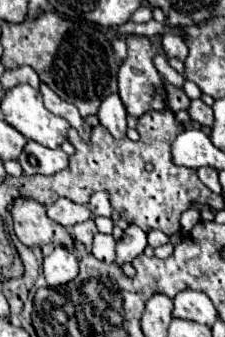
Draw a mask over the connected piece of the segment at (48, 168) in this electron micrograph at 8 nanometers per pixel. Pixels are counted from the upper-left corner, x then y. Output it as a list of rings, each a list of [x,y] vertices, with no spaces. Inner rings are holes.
[[[29,141],[19,155],[19,165],[27,175],[55,175],[69,165],[69,157],[57,149],[47,149],[35,141]]]

